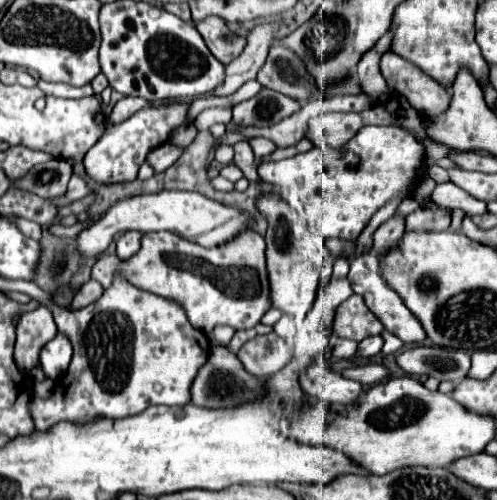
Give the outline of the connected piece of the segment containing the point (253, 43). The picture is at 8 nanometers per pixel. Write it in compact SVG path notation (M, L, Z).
M264 23L264 25L258 25L256 29L252 29L242 55L238 59L232 59L226 65L226 79L222 81L222 87L218 87L218 91L210 91L210 95L200 95L200 97L232 95L246 81L256 79L258 69L266 61L268 47L276 37L276 29L278 29L278 25L274 25L274 23Z

